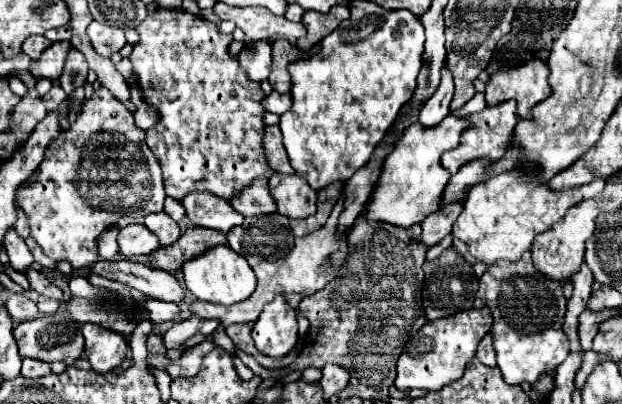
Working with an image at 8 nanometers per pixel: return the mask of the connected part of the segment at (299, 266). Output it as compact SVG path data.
M340 201L334 205L332 215L328 217L326 225L322 229L318 229L316 233L310 233L308 237L298 237L294 249L286 257L282 257L274 263L266 263L266 261L258 263L254 267L254 273L258 275L258 287L252 293L252 297L248 297L248 301L242 301L242 303L236 303L236 305L230 305L230 307L212 305L212 303L206 303L206 301L194 301L194 303L190 303L192 315L200 315L204 319L216 317L216 319L222 321L224 327L228 327L232 323L254 323L258 319L258 315L262 313L262 307L266 303L270 303L276 295L284 295L288 299L288 303L294 309L298 309L298 303L304 297L314 295L316 291L324 289L332 281L332 277L338 275L340 265L344 265L344 261L346 261L348 243L346 243L346 239L336 237L338 215L340 215Z

